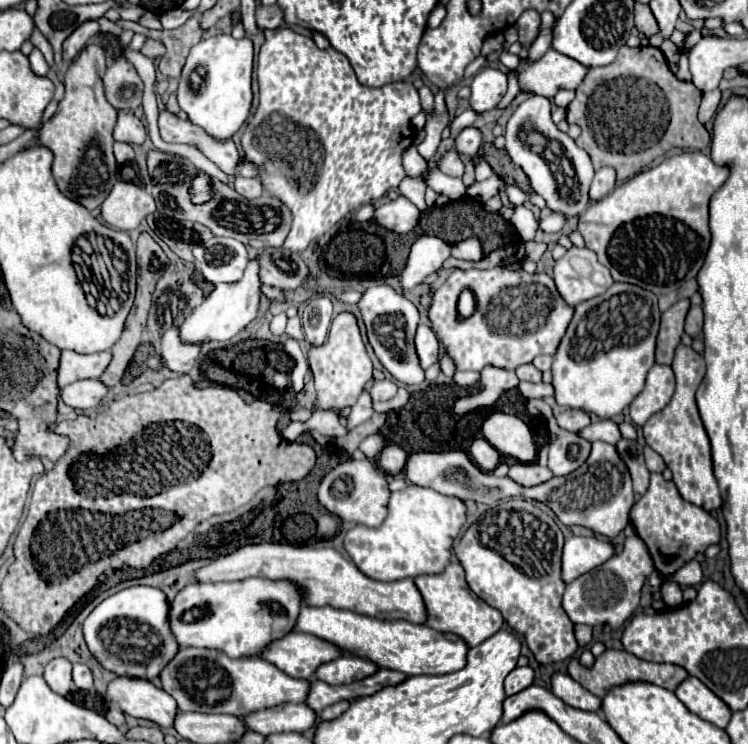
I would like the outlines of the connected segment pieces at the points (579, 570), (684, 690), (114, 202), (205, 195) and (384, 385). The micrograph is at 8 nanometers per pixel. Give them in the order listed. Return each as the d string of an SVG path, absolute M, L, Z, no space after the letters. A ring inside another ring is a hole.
M598 536L568 538L562 554L562 580L570 584L578 576L604 564L614 554L614 546Z
M688 676L676 690L674 690L676 698L696 716L700 716L702 720L718 726L718 728L726 728L726 724L730 722L732 710L712 692L708 690L698 678Z
M116 182L100 206L102 220L116 230L134 230L148 216L150 196L132 182Z
M196 172L190 180L190 200L192 204L206 204L214 198L214 188L212 188L212 178L206 172Z
M380 380L380 382L374 382L374 386L370 388L370 396L372 396L372 400L376 402L376 400L390 400L390 398L394 398L396 396L396 390L398 390L398 386L392 382L392 380Z

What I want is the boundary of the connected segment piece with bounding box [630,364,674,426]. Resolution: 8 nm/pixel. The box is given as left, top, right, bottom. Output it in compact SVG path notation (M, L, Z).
M654 364L646 376L644 390L630 404L630 418L636 426L644 426L650 416L660 412L674 394L674 374L670 366Z

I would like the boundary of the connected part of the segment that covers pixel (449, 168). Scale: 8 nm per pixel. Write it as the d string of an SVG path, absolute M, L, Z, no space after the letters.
M450 148L450 152L446 152L446 156L442 156L442 160L438 160L438 170L448 176L462 176L464 162L462 162L460 154L454 148Z

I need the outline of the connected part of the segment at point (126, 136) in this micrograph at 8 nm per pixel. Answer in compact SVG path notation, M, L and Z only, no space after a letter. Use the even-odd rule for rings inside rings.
M118 112L114 140L126 144L142 144L146 140L146 128L132 112Z

